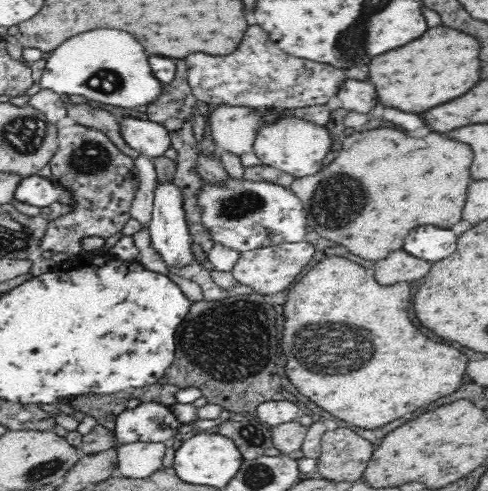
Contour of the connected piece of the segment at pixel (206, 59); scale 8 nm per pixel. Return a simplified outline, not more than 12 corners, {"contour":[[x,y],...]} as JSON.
{"contour":[[260,26],[236,52],[186,58],[198,101],[325,105],[346,80]]}

